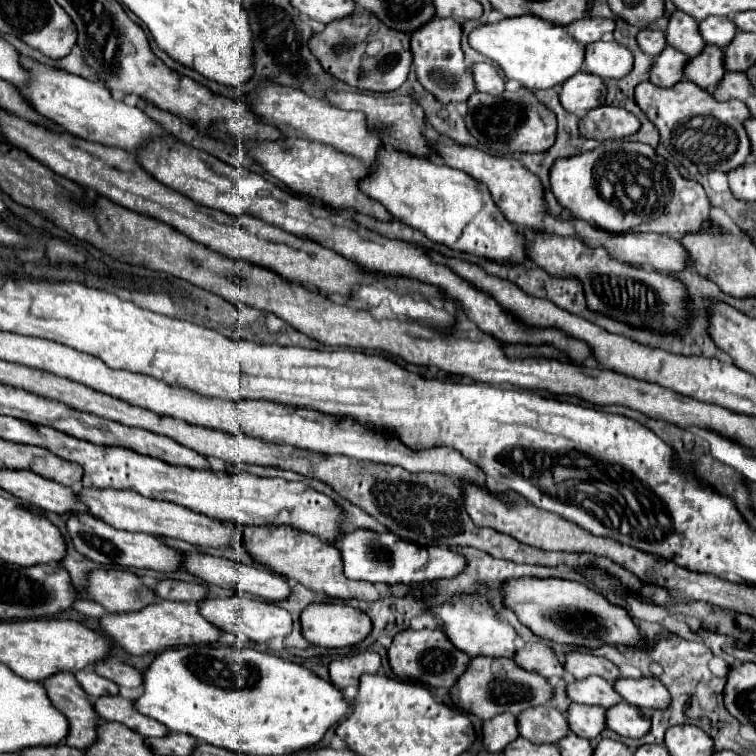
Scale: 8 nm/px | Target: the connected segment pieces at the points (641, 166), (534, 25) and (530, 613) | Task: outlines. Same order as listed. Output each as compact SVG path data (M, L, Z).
M609 140L591 152L583 152L567 160L557 160L551 168L551 190L559 204L567 208L575 218L585 220L597 230L605 230L611 234L655 232L665 234L673 240L681 240L685 234L697 234L701 230L701 224L711 220L711 202L703 186L695 180L683 178L673 162L661 158L649 144L641 142Z
M529 14L479 26L469 34L469 44L489 60L497 62L509 80L519 80L529 90L559 86L563 80L581 72L585 62L585 46L567 36L563 26Z
M521 576L507 580L501 584L503 604L515 612L517 620L527 626L539 638L581 646L587 650L601 648L603 644L611 646L631 646L639 648L645 644L643 634L633 624L631 616L625 608L611 604L601 592L589 588L583 582L571 582L561 578L535 578L535 576Z

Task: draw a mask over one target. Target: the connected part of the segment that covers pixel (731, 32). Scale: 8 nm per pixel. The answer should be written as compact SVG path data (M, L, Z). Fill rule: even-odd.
M709 16L707 20L703 20L699 30L703 32L703 40L707 44L713 44L713 46L719 46L719 48L725 50L731 44L731 40L735 38L737 26L735 26L733 18Z

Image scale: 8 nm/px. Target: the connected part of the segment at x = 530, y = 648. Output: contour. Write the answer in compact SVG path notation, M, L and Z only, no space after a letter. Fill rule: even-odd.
M529 642L529 644L525 644L525 648L521 648L515 654L515 662L521 668L527 668L529 672L537 672L537 674L541 674L545 678L551 678L551 676L561 678L565 674L563 664L557 660L555 652L545 642L537 642L537 644Z

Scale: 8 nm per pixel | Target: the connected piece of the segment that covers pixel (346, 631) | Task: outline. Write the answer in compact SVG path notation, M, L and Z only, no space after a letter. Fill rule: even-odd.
M311 604L301 614L301 628L303 628L303 636L313 646L345 648L345 646L355 646L361 640L365 640L373 626L371 626L371 618L359 608L345 606L345 604Z

